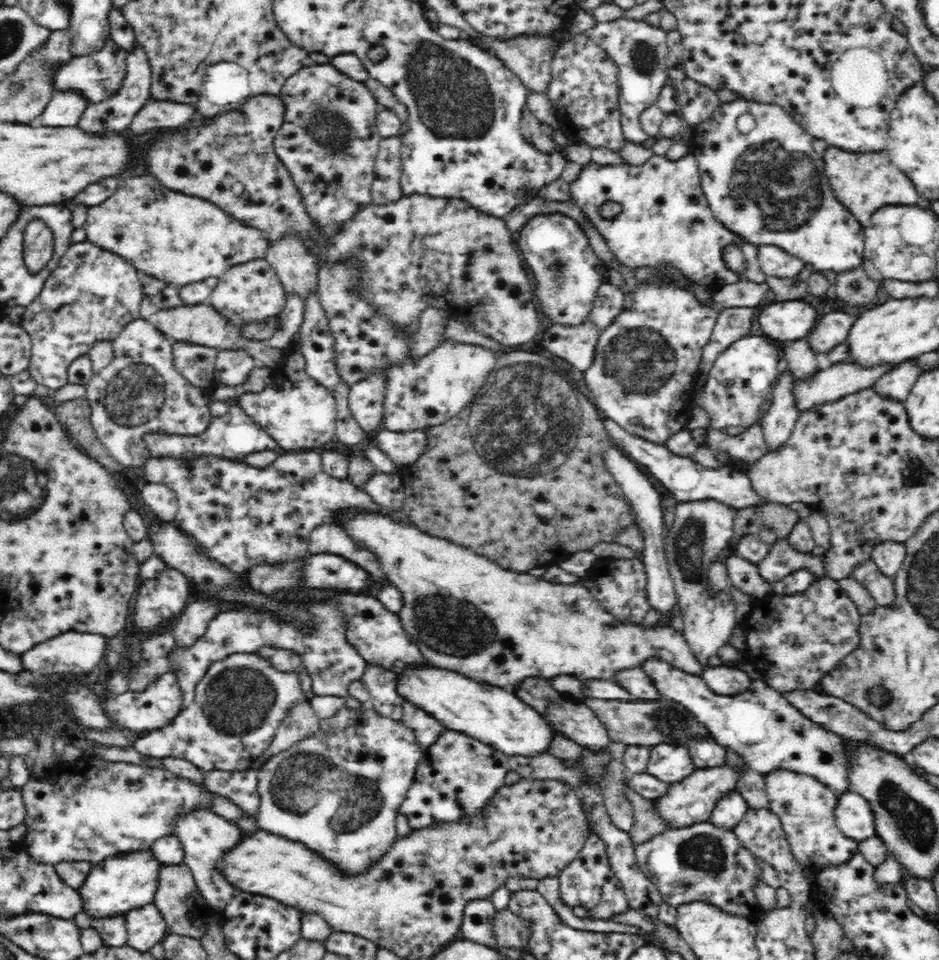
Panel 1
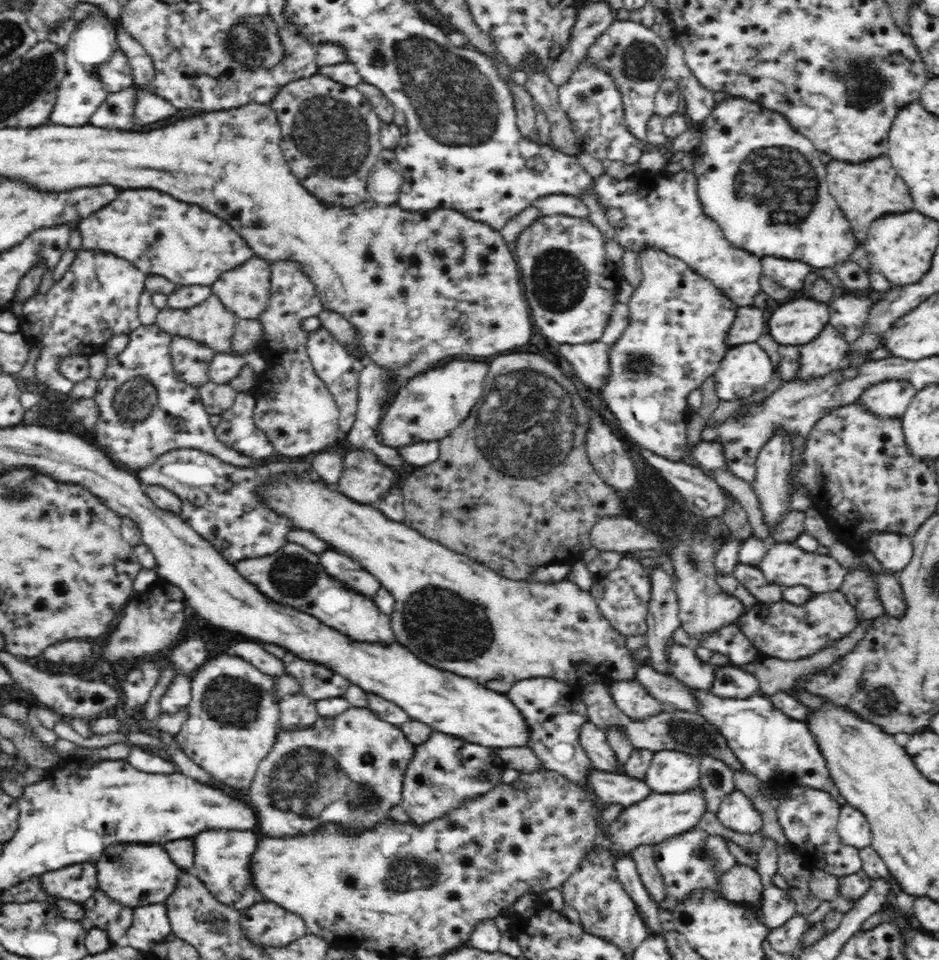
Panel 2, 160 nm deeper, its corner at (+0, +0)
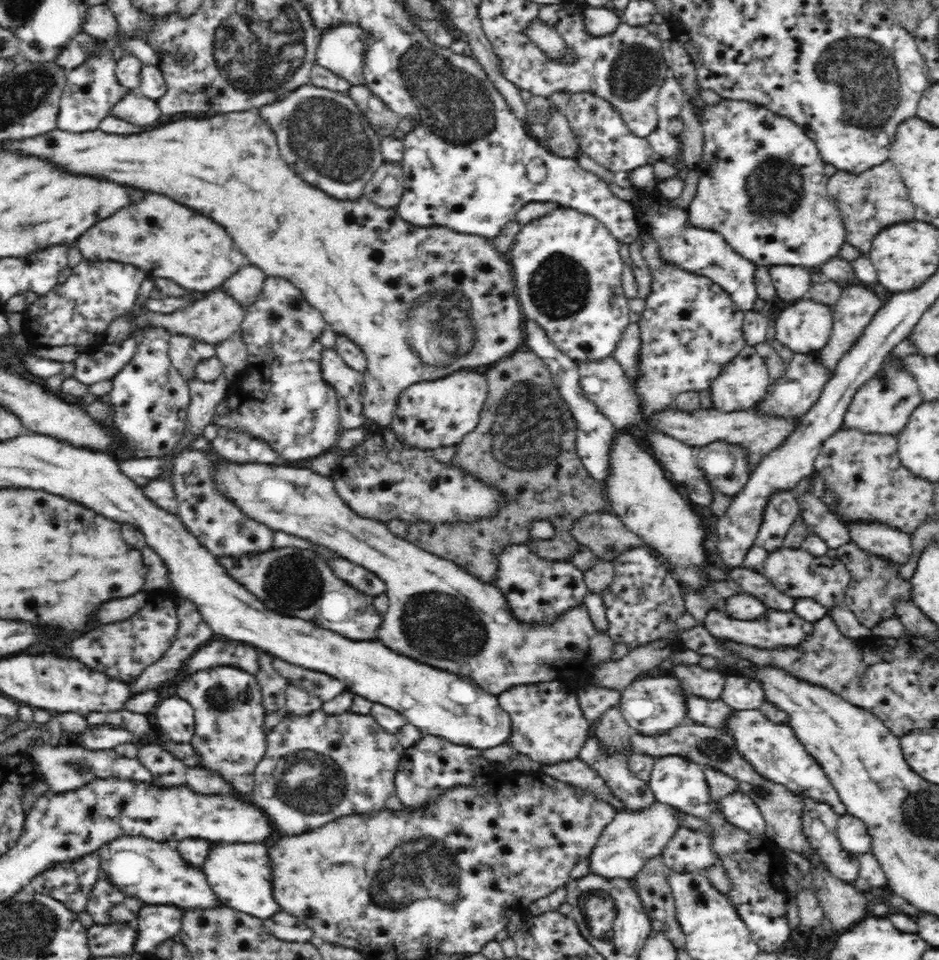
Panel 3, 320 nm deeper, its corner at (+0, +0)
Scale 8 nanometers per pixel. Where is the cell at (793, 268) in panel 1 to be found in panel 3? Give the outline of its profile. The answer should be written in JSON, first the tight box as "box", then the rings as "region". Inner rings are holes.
{"box":[768,265,812,304],"region":[[[768,265],[776,292],[782,301],[792,304],[802,299],[812,285],[811,273],[798,265]]]}

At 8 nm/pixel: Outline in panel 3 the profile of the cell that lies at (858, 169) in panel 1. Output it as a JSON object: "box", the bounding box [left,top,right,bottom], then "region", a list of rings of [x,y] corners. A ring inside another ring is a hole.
{"box":[826,160,914,252],"region":[[[890,160],[877,165],[860,174],[838,169],[828,178],[826,191],[838,202],[837,207],[846,224],[846,240],[862,252],[870,248],[870,240],[882,224],[894,224],[894,220],[914,220],[914,204],[910,204],[910,198],[906,196],[906,186],[898,176],[898,168]]]}

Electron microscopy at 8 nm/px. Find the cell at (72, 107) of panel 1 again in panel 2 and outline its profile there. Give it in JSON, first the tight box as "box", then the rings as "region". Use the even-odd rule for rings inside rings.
{"box":[49,5,118,126],"region":[[[95,5],[95,11],[76,22],[74,32],[68,37],[68,44],[63,48],[66,55],[67,74],[60,81],[56,103],[49,116],[52,124],[66,124],[66,126],[89,124],[90,116],[108,98],[108,92],[103,90],[102,83],[94,77],[94,70],[98,64],[104,64],[110,60],[110,56],[116,50],[118,50],[118,44],[114,24],[103,9]]]}

